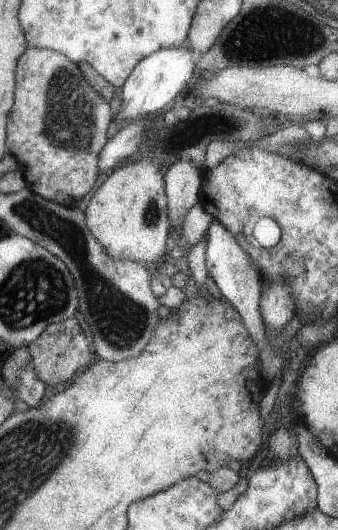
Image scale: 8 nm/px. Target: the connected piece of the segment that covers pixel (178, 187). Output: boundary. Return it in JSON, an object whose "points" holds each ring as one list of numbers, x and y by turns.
{"points":[[189,159,175,160,165,170,165,193,168,194,169,227,177,233,181,219,200,199,202,170]]}

